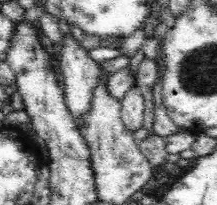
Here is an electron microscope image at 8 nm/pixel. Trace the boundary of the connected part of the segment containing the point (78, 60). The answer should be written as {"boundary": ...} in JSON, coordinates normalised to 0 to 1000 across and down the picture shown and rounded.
{"boundary":[[[300,171],[281,200],[276,327],[290,356],[290,468],[309,537],[346,576],[346,605],[378,649],[359,580],[406,546],[433,434],[461,390],[461,332],[373,229],[336,171]]]}

